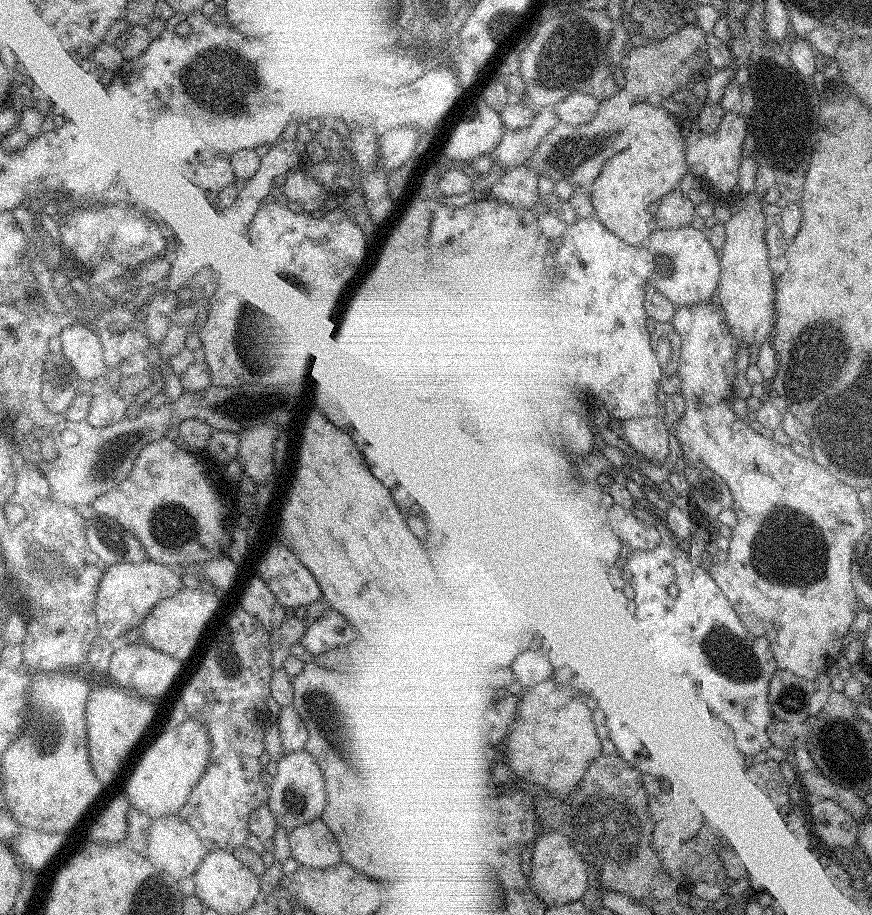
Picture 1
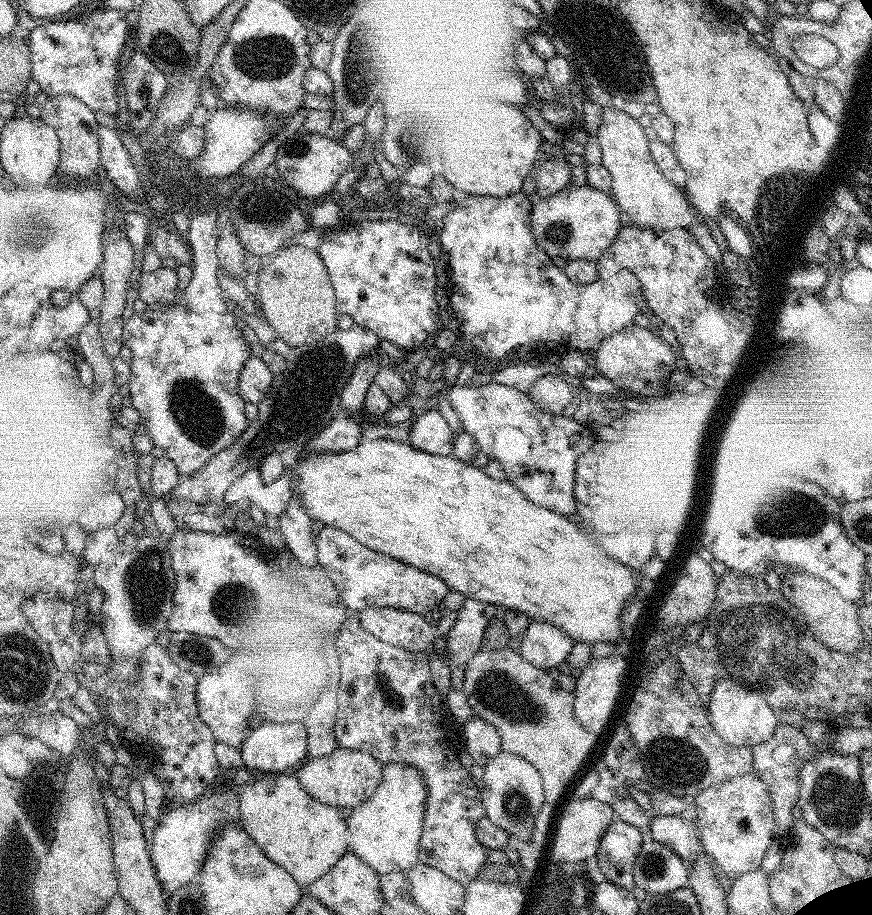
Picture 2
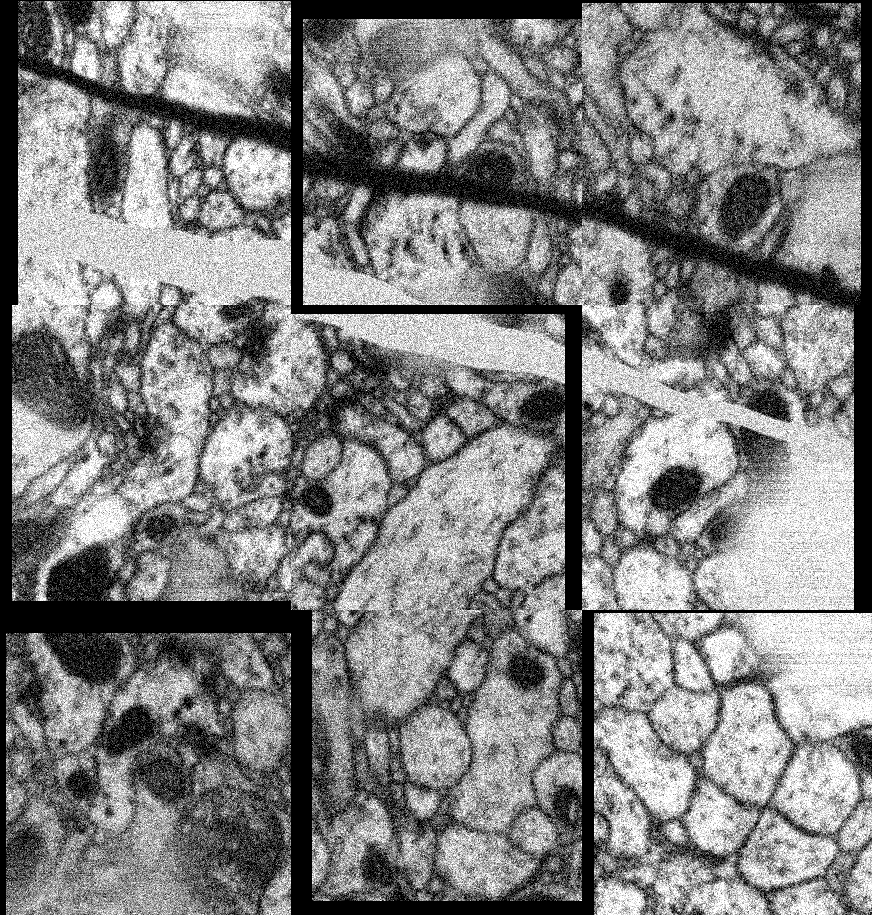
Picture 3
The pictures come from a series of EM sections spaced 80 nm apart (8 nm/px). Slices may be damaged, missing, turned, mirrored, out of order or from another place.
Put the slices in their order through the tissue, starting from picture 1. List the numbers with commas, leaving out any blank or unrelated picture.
1, 2, 3

